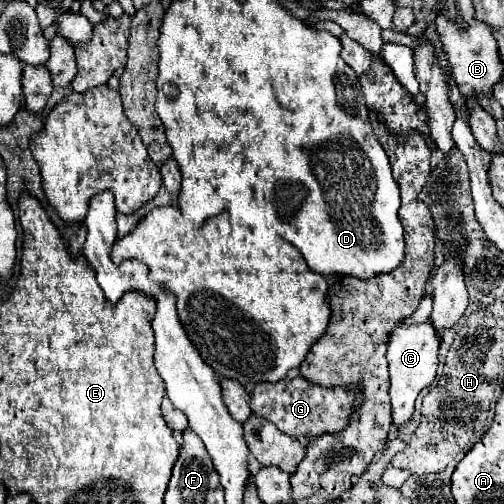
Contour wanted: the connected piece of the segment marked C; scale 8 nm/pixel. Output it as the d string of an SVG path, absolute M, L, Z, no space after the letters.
M432 321L424 323L400 323L388 341L388 367L390 367L390 399L392 399L392 419L394 425L402 427L404 423L410 421L414 413L414 401L418 393L430 385L436 377L436 367L438 367L438 331L432 325Z

